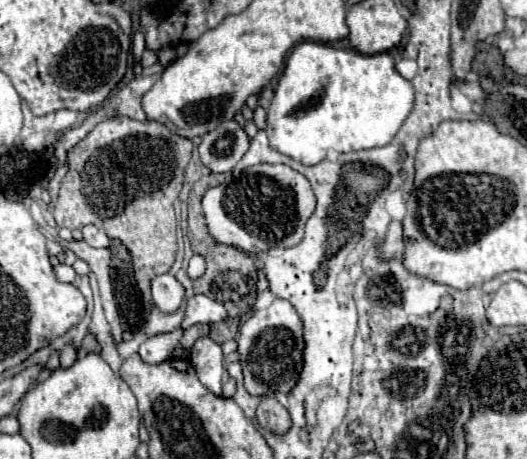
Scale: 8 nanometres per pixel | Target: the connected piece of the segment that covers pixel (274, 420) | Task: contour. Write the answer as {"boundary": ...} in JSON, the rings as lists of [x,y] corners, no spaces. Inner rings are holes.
{"boundary":[[[271,396],[261,398],[259,408],[257,408],[257,420],[263,430],[273,432],[273,434],[285,434],[291,428],[291,416],[287,408],[281,406]]]}

